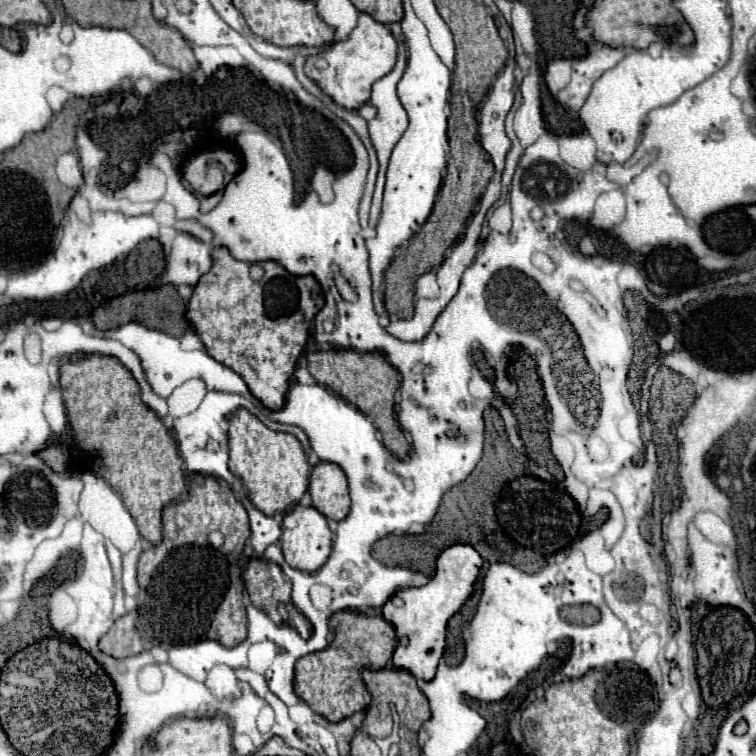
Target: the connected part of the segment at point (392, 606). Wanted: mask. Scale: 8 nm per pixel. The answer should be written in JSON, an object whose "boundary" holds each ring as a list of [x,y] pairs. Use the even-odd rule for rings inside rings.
{"boundary":[[[452,545],[450,567],[458,567],[458,579],[440,573],[424,587],[410,587],[396,591],[382,607],[384,619],[394,625],[398,637],[396,651],[394,651],[394,665],[410,671],[414,677],[424,681],[430,681],[436,673],[438,661],[446,645],[446,623],[472,593],[472,585],[482,567],[482,559],[478,551],[474,551],[474,547],[470,545]],[[430,591],[432,591],[432,599],[430,599]]]}

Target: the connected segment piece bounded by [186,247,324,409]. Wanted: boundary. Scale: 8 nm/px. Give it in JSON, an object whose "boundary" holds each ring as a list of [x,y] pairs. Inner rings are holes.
{"boundary":[[[214,247],[212,269],[198,281],[186,317],[216,361],[236,371],[264,407],[280,409],[296,359],[308,341],[308,323],[324,305],[324,291],[310,275],[290,275],[276,263],[262,267],[262,281],[252,281],[250,263],[236,261],[226,247]]]}

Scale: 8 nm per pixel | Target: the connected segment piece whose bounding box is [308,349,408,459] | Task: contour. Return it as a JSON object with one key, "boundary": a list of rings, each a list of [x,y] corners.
{"boundary":[[[352,349],[346,351],[314,351],[308,353],[308,369],[312,377],[324,385],[336,391],[340,397],[344,397],[348,403],[358,407],[370,421],[376,423],[376,427],[382,431],[384,445],[400,459],[408,453],[406,437],[394,419],[394,395],[400,385],[400,373],[394,371],[394,367],[388,363],[386,355],[382,351],[366,351],[356,353]]]}

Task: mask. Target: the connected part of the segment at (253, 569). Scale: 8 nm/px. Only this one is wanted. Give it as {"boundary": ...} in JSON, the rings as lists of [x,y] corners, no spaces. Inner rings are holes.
{"boundary":[[[250,559],[242,579],[254,607],[262,609],[272,619],[284,621],[284,617],[280,617],[280,611],[290,605],[290,581],[284,577],[280,567],[268,559]]]}

